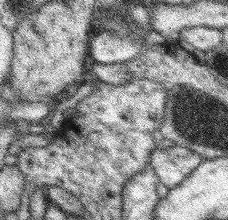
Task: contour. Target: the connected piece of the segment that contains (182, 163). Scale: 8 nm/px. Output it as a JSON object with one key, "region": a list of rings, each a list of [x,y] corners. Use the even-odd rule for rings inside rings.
{"region":[[[159,146],[151,151],[148,164],[156,175],[157,182],[166,188],[174,188],[184,180],[202,161],[198,154],[180,146]]]}

